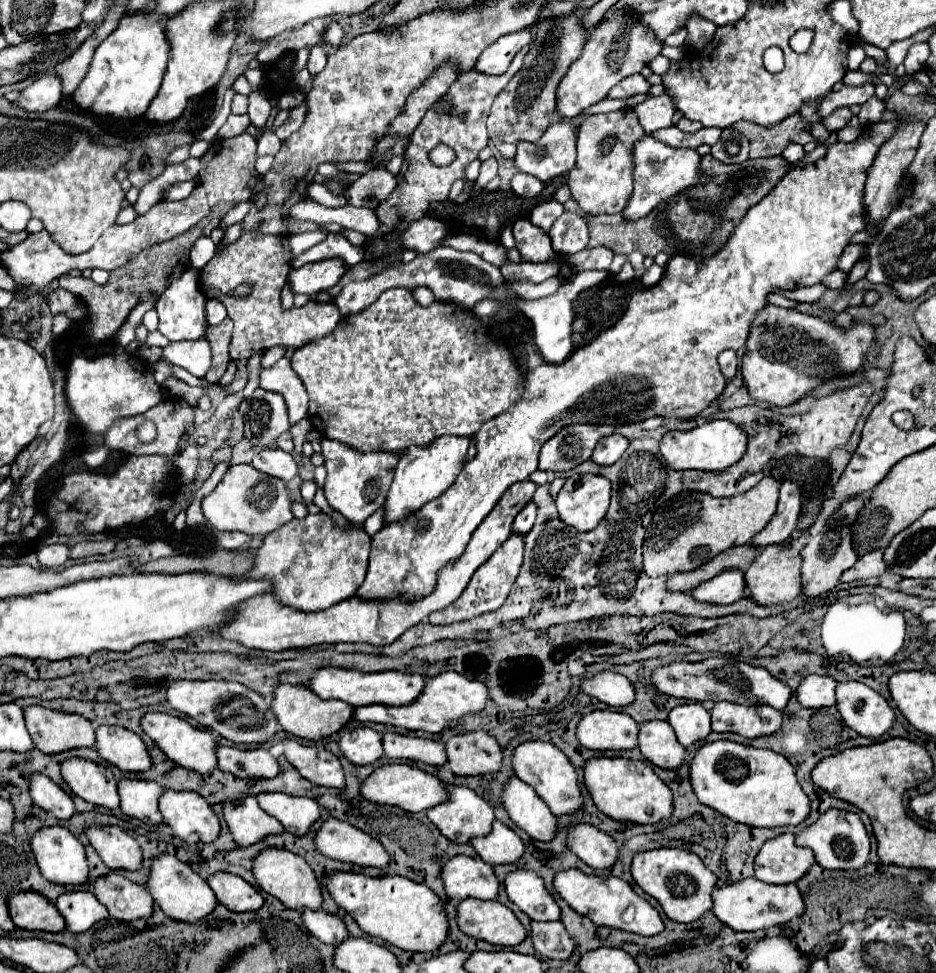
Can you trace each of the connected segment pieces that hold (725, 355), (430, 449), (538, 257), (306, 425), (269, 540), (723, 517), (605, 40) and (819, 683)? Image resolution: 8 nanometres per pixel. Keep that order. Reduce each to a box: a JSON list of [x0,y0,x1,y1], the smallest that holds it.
[[719,350,737,380],[383,436,469,524],[513,218,555,262],[291,418,311,454],[247,514,371,612],[643,476,781,576],[557,12,663,120],[797,674,837,708]]

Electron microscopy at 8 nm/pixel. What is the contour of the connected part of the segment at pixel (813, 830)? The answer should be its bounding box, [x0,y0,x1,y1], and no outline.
[797,810,871,870]

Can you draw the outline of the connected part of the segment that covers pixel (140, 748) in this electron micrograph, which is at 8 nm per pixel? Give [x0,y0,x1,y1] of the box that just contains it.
[95,726,153,772]

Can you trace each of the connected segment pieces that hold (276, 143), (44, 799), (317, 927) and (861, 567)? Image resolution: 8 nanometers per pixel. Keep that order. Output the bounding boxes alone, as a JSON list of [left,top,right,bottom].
[[257,130,281,156],[31,774,75,820],[301,910,349,946],[841,550,887,582]]

